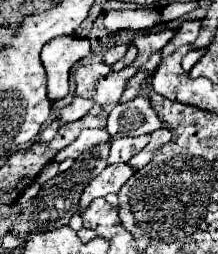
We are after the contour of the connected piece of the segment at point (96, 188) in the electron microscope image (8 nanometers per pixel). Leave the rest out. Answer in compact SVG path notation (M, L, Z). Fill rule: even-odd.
M116 163L108 165L98 177L94 177L80 199L80 209L84 209L92 199L96 197L106 197L108 193L118 193L120 187L128 181L128 177L134 173L134 169L128 163Z

